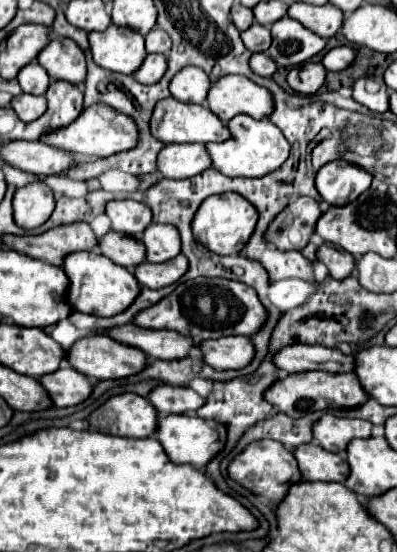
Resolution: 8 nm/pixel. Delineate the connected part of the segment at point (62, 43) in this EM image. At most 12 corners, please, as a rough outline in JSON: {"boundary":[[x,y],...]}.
{"boundary":[[51,36],[37,62],[53,80],[85,80],[85,54]]}

